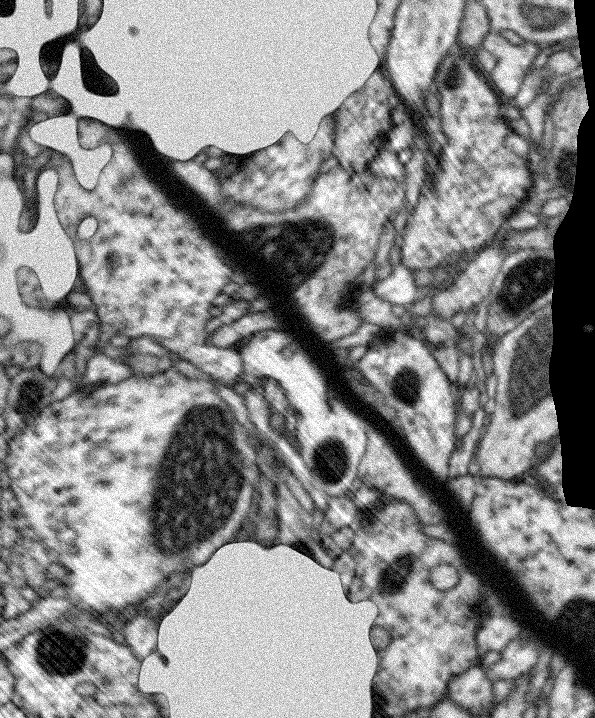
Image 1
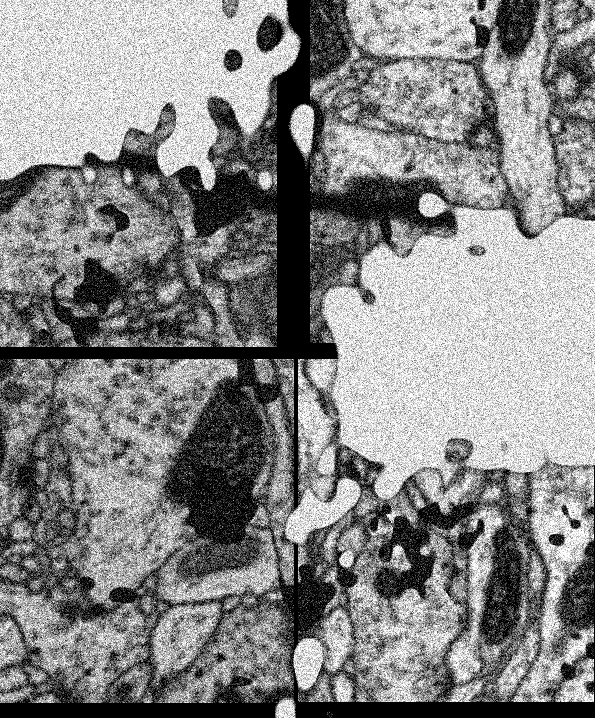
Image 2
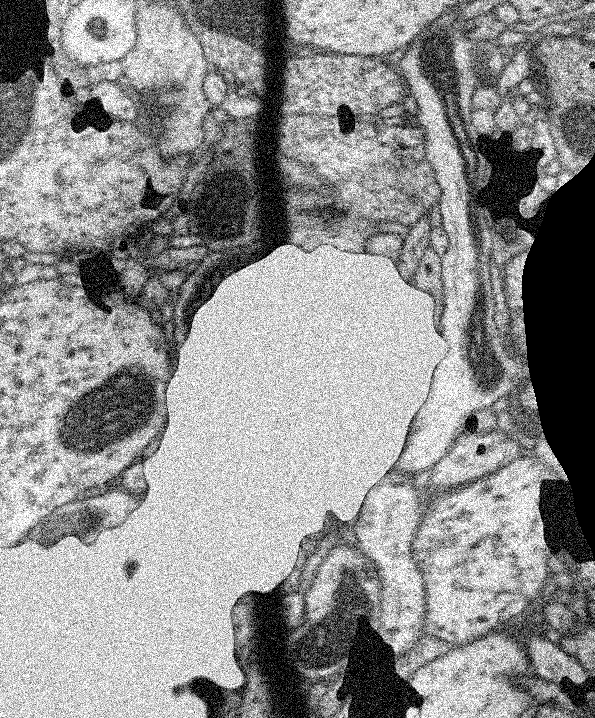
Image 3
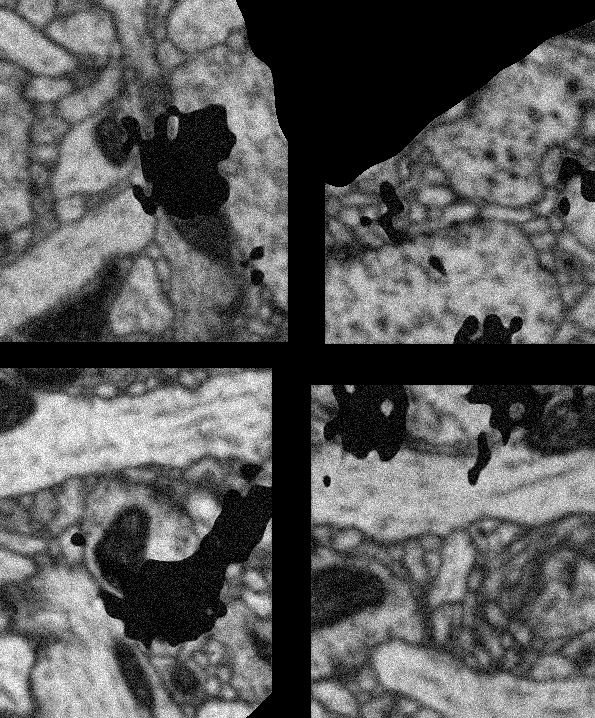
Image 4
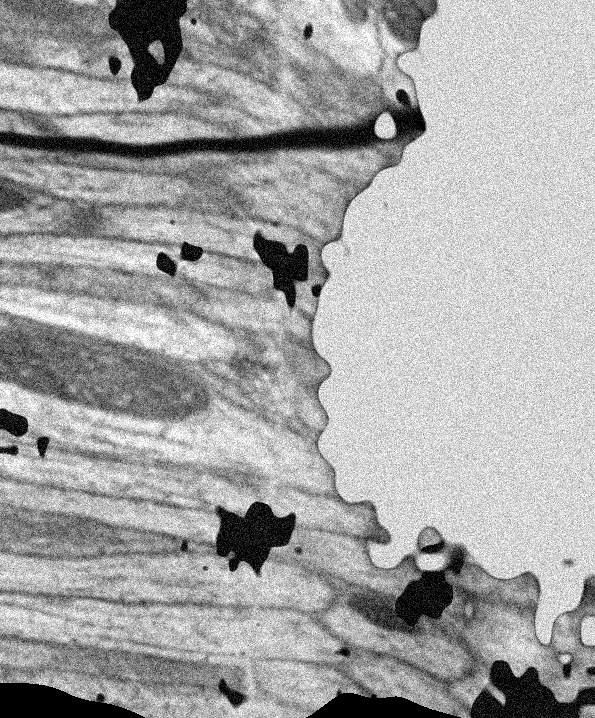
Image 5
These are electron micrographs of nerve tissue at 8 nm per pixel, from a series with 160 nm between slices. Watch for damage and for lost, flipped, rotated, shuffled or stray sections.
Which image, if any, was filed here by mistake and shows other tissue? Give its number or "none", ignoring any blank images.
5

